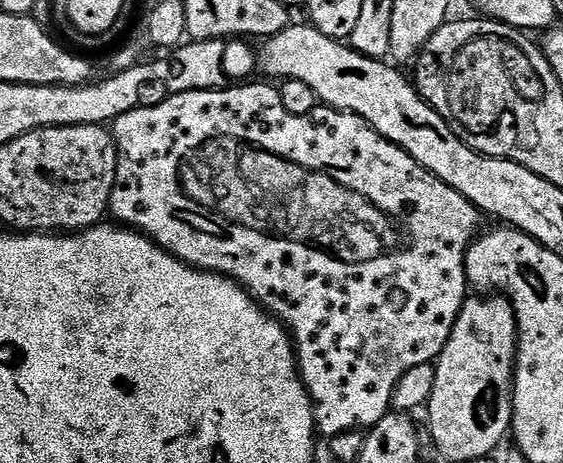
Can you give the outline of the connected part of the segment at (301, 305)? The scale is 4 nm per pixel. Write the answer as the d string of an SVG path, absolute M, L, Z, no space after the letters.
M262 81L263 83L253 82L248 82L246 85L227 85L222 90L183 92L180 95L169 97L155 107L137 107L123 116L117 116L113 121L115 153L117 155L117 177L115 178L113 193L111 194L110 218L115 218L112 220L116 224L128 229L134 229L139 234L147 236L160 249L168 251L173 257L182 259L189 267L197 267L201 271L214 271L217 275L226 275L228 279L234 279L246 291L251 292L252 299L260 307L270 309L278 316L291 336L299 369L299 378L303 380L305 389L311 398L311 407L315 410L315 429L320 436L330 437L340 435L345 431L373 428L377 425L377 421L381 421L381 417L385 417L392 410L391 398L395 392L397 381L401 381L401 377L405 377L405 373L409 373L409 369L413 369L417 365L434 363L445 349L445 345L449 341L449 333L459 316L459 310L462 309L464 303L469 298L465 257L467 256L467 248L471 246L471 242L480 234L481 226L479 227L479 219L481 220L481 213L465 197L461 197L461 193L457 193L457 189L445 185L445 181L441 181L433 173L429 173L420 163L413 161L413 157L409 157L409 153L405 153L405 149L401 149L397 144L389 142L385 137L381 137L381 133L377 133L372 129L360 115L353 115L349 111L337 111L335 108L326 105L318 105L308 115L294 116L293 113L287 112L282 104L281 97L279 96L280 88L278 86L272 85L267 81Z

